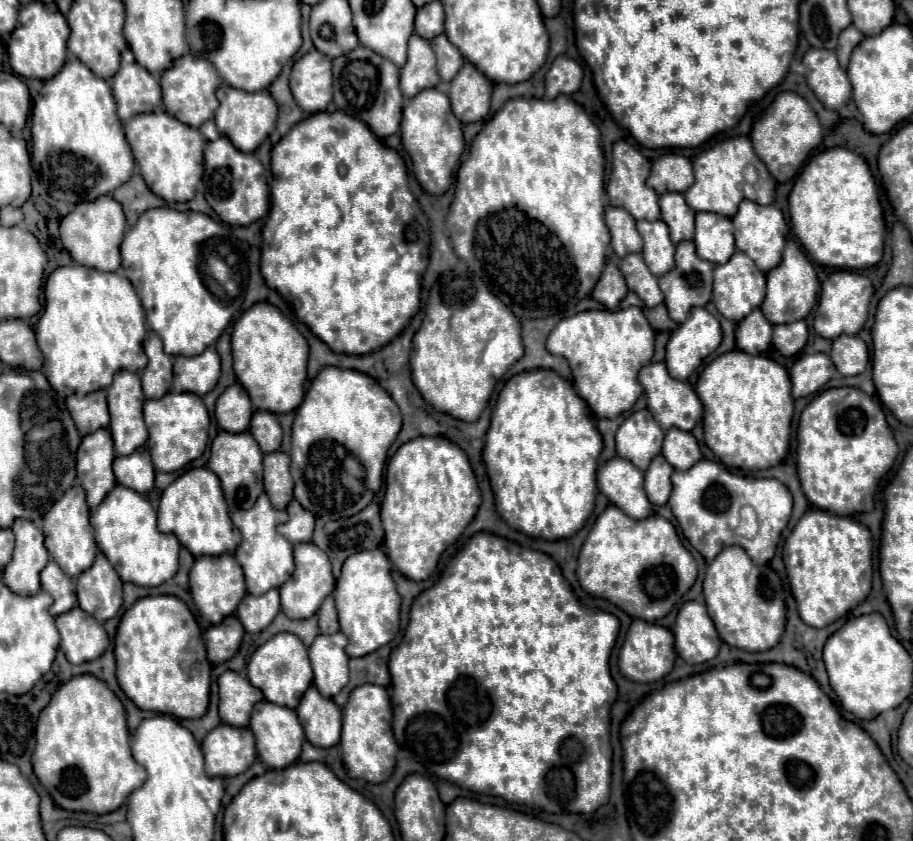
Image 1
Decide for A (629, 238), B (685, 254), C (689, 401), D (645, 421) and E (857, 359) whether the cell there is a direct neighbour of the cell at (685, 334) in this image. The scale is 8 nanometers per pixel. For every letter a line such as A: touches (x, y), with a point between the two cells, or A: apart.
A: apart
B: touches (689, 311)
C: touches (672, 376)
D: apart
E: apart

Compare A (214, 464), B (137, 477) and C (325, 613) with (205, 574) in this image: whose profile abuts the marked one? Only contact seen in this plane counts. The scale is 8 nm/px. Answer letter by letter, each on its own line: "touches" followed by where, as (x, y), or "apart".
A: apart
B: apart
C: apart

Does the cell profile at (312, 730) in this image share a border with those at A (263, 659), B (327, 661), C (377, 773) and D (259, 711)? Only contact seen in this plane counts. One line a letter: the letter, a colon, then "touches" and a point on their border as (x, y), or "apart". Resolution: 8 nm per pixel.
A: touches (302, 696)
B: touches (320, 692)
C: touches (340, 726)
D: touches (300, 723)

